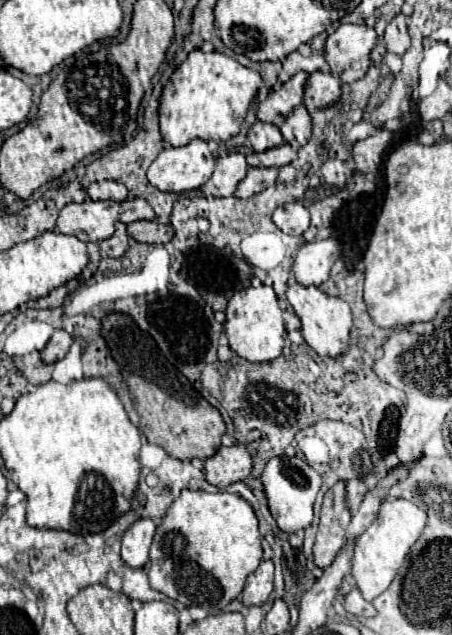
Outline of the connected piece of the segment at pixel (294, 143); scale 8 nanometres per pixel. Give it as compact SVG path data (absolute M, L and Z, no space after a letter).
M303 105L295 107L293 115L289 115L289 119L285 119L285 123L279 127L279 131L293 149L303 147L311 137L311 117L309 117L307 109Z

